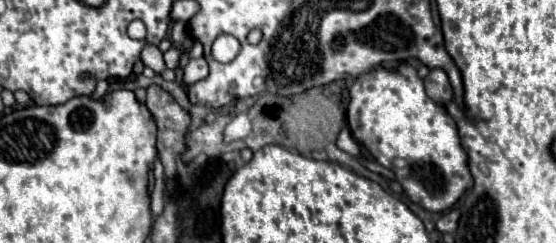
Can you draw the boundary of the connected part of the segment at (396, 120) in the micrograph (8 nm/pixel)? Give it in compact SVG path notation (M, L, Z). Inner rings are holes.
M400 65L396 71L388 69L374 69L362 77L358 83L350 87L350 103L348 103L348 127L354 139L384 167L396 173L398 183L404 187L406 195L422 205L428 211L446 211L450 209L472 185L472 175L468 167L468 155L460 145L460 137L456 131L456 123L448 115L446 107L432 101L426 91L424 83L418 77L416 69L410 65Z

